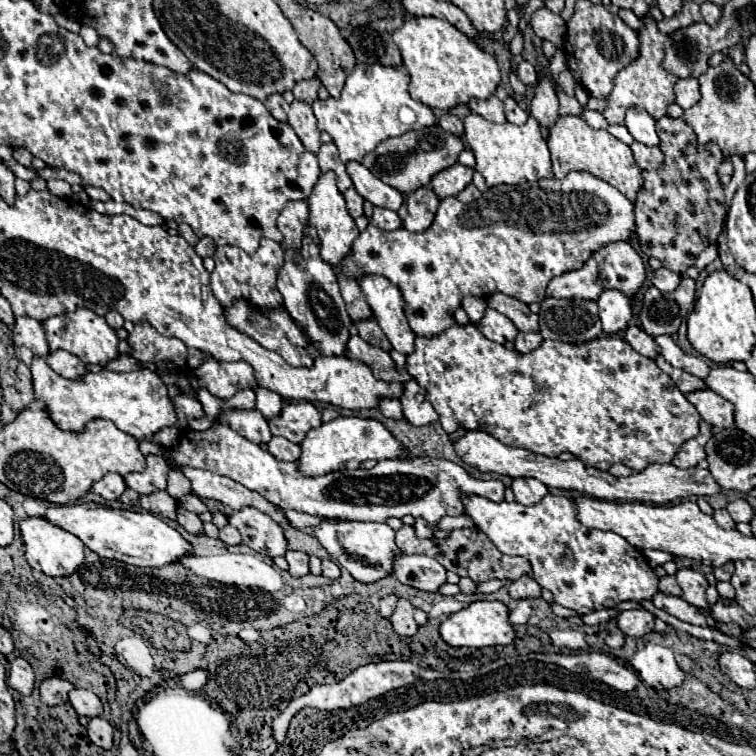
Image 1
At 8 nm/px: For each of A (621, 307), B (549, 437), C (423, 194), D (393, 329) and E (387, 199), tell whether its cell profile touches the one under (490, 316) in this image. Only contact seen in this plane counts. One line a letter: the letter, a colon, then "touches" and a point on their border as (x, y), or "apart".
A: apart
B: touches (487, 337)
C: apart
D: apart
E: apart

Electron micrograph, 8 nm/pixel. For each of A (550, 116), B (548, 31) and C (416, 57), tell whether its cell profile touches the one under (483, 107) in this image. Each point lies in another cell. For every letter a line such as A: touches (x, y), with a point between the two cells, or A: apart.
A: apart
B: apart
C: touches (480, 98)

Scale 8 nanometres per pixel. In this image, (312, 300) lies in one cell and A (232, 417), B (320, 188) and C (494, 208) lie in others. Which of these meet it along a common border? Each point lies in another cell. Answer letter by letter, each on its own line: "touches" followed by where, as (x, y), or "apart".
A: apart
B: touches (324, 259)
C: touches (342, 298)

